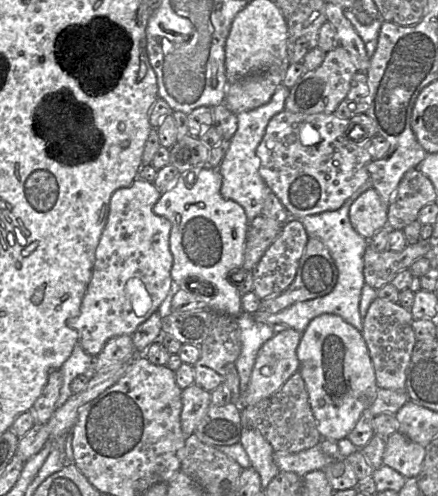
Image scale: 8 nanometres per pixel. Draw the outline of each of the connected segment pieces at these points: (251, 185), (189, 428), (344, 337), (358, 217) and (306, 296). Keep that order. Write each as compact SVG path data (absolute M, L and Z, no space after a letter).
M280 84L268 103L236 115L238 120L237 130L230 140L230 146L223 161L218 167L218 171L222 175L222 197L241 205L245 210L249 223L262 214L266 197L272 191L260 176L260 159L256 154L256 150L271 118L285 110L288 95L289 89Z
M193 383L182 390L181 429L186 437L194 434L211 405L210 392Z
M319 315L302 332L297 358L322 439L338 442L346 438L379 389L362 332L338 315Z
M376 189L364 192L350 207L349 218L353 228L366 240L370 240L378 231L387 227L388 206L384 204Z
M309 237L293 283L279 295L261 300L257 312L261 314L275 314L295 303L325 296L334 289L337 280L338 270L328 248L320 239Z

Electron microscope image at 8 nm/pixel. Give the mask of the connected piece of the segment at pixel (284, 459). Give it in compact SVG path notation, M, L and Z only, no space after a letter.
M319 443L298 453L274 452L273 460L280 471L293 472L304 477L309 472L322 470L335 459L324 454Z

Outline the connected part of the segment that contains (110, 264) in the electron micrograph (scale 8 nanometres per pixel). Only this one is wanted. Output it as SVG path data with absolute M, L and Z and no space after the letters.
M137 177L131 186L120 188L111 196L108 220L96 249L92 278L83 297L80 313L67 321L68 326L78 333L78 344L93 357L102 351L110 338L133 335L139 325L161 309L169 294L173 265L170 251L172 224L167 218L153 212L153 207L161 195L153 182Z

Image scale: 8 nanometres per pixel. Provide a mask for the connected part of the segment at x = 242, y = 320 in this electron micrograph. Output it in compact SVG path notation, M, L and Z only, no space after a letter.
M243 312L236 321L241 341L235 366L240 379L240 393L246 391L259 349L275 334L273 326L258 322L252 314Z

